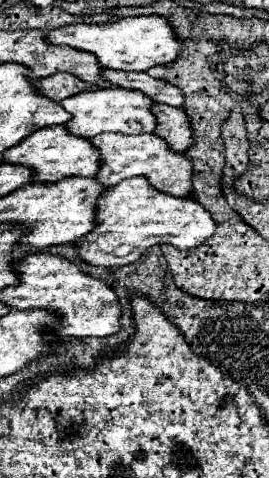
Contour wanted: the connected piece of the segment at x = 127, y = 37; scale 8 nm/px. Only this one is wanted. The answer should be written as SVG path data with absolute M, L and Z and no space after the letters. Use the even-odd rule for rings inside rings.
M137 16L121 18L113 24L67 24L47 34L47 44L63 44L75 50L91 52L97 56L101 68L145 72L157 64L169 64L181 50L181 42L175 38L173 28L163 16Z

